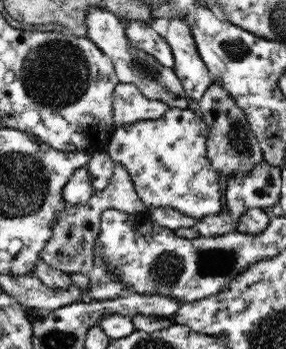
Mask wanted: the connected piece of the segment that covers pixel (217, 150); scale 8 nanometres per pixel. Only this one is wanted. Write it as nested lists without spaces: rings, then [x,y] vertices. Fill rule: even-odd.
[[[213,79],[211,87],[205,91],[202,99],[198,102],[203,113],[203,122],[209,129],[206,143],[206,154],[213,169],[222,175],[238,176],[248,174],[255,165],[264,160],[264,153],[259,140],[254,135],[250,124],[247,122],[243,110],[233,102],[229,91],[225,90],[218,81]]]

